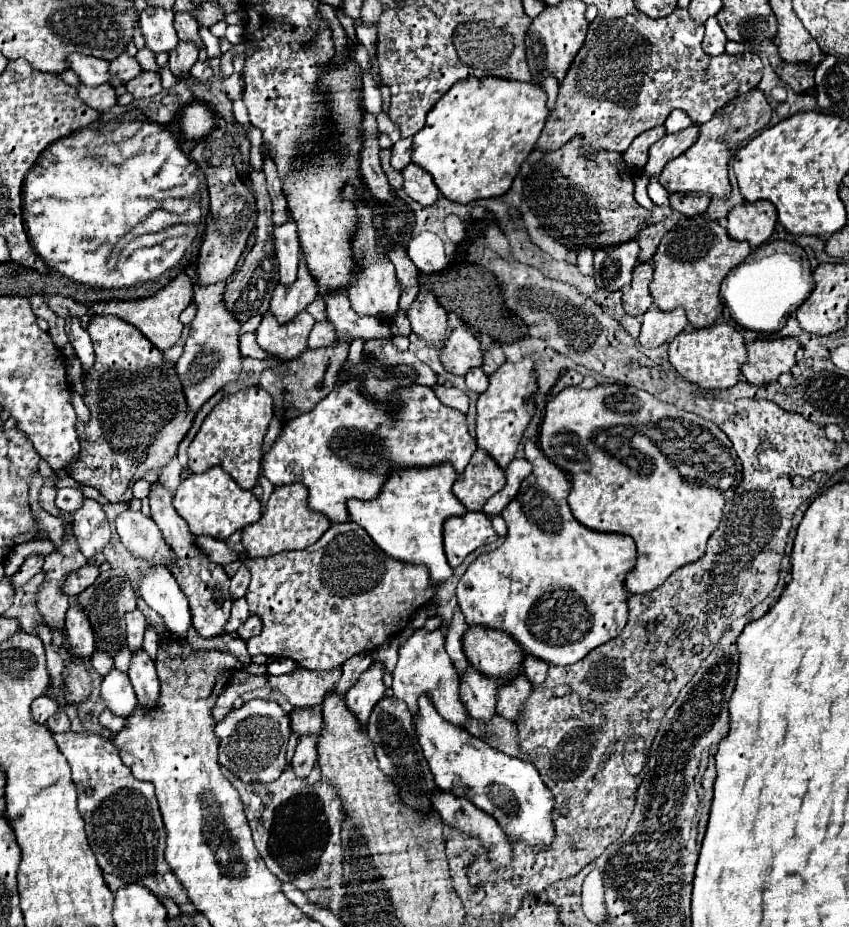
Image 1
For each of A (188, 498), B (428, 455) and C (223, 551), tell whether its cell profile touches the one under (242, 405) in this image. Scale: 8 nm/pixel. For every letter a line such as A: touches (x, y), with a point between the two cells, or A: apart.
A: touches (225, 471)
B: touches (261, 462)
C: apart

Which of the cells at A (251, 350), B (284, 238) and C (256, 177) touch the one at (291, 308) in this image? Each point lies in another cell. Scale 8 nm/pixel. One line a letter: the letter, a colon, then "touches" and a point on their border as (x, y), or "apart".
A: apart
B: touches (296, 274)
C: touches (271, 296)

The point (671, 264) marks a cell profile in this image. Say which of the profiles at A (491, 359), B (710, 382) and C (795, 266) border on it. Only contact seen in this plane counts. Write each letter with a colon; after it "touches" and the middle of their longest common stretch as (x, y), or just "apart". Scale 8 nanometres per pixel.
A: apart
B: touches (703, 327)
C: touches (725, 278)

